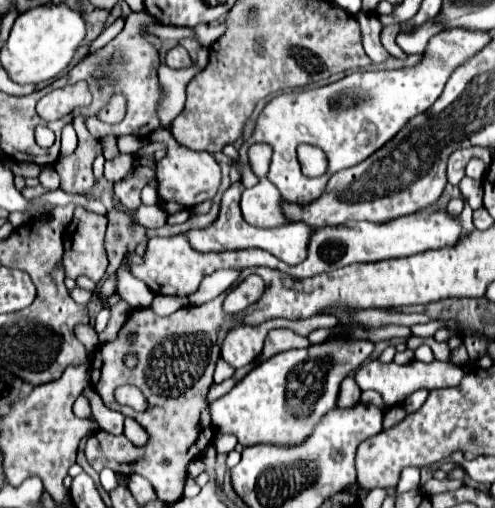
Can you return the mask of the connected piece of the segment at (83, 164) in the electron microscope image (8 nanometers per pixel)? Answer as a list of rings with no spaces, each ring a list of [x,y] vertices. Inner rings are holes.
[[[76,118],[74,129],[78,132],[78,148],[66,158],[57,160],[57,172],[61,178],[60,188],[64,192],[86,194],[94,184],[92,160],[102,154],[102,146],[99,140],[94,139],[86,130],[84,120]]]

